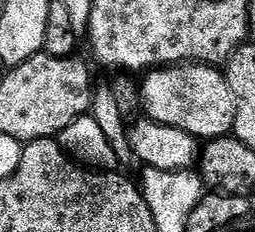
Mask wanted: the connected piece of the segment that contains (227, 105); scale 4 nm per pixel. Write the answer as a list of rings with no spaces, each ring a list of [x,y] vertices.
[[[203,63],[159,67],[148,72],[144,79],[140,84],[143,111],[154,123],[183,129],[201,141],[218,139],[232,132],[237,102],[218,68]]]

